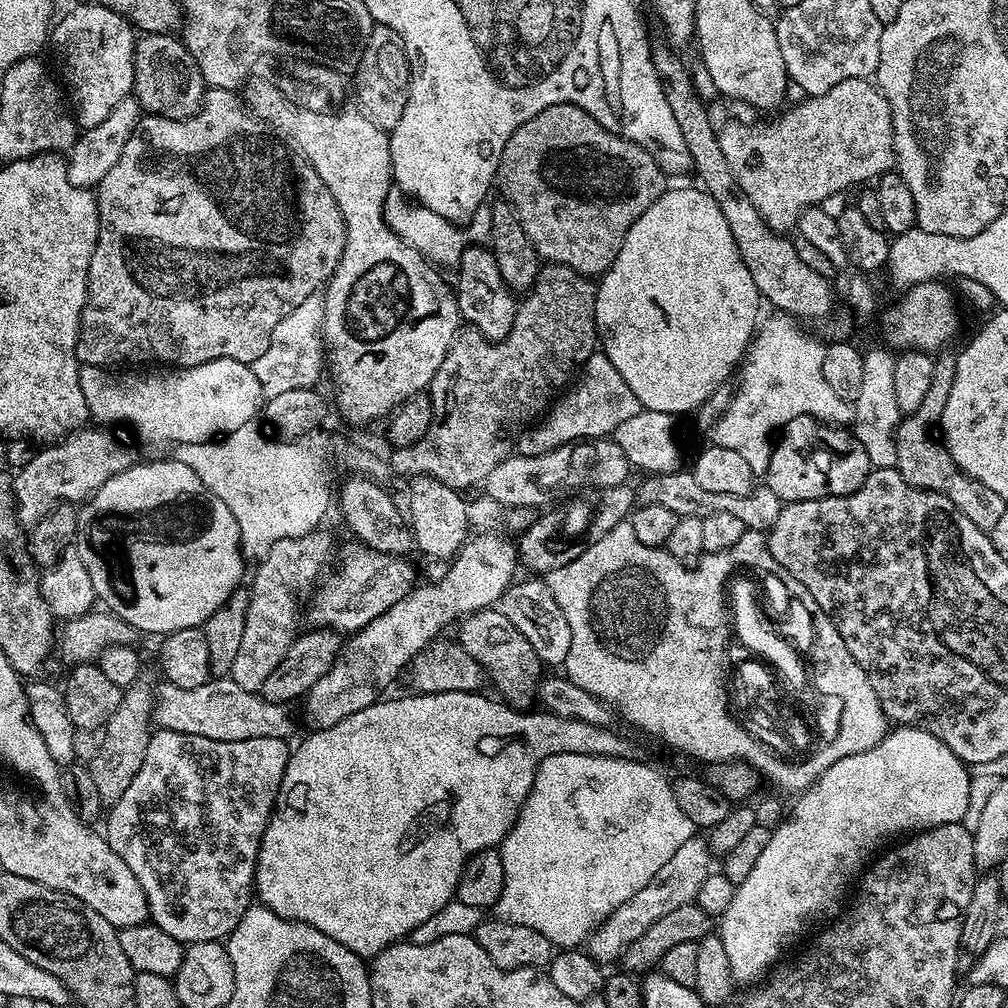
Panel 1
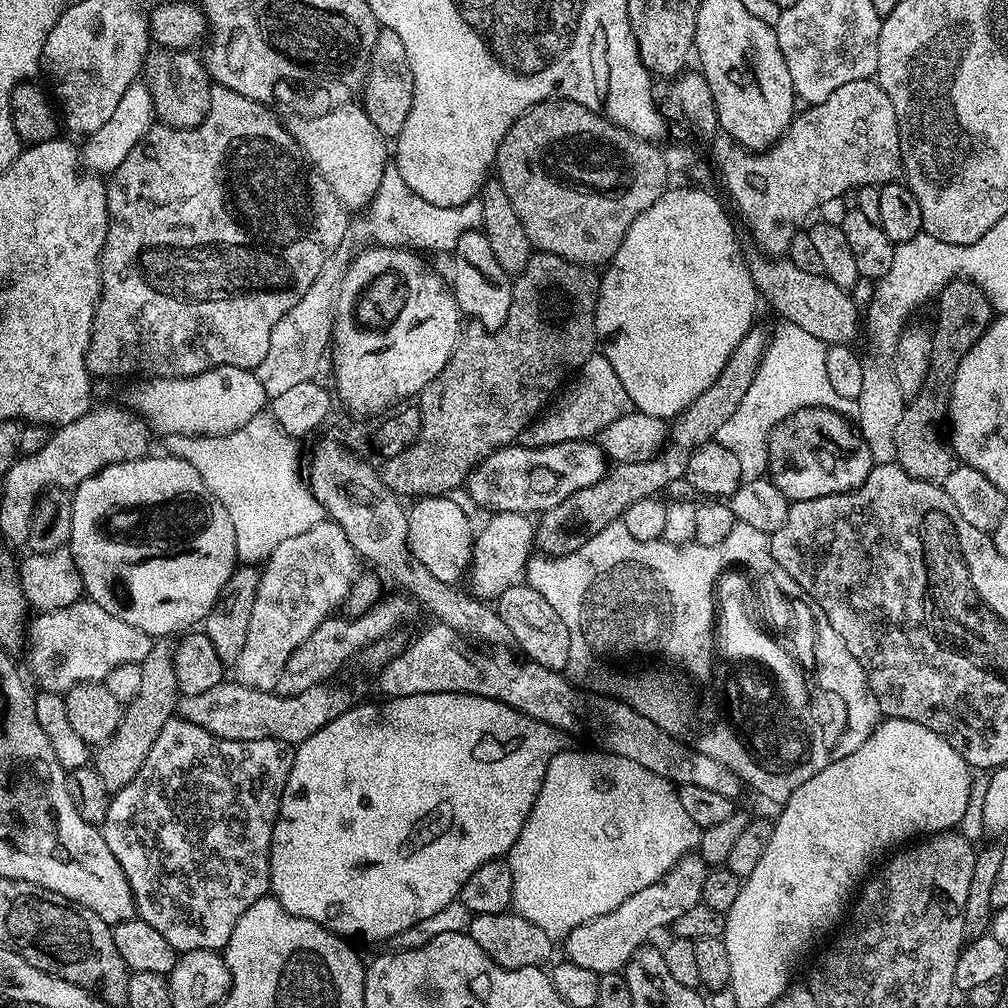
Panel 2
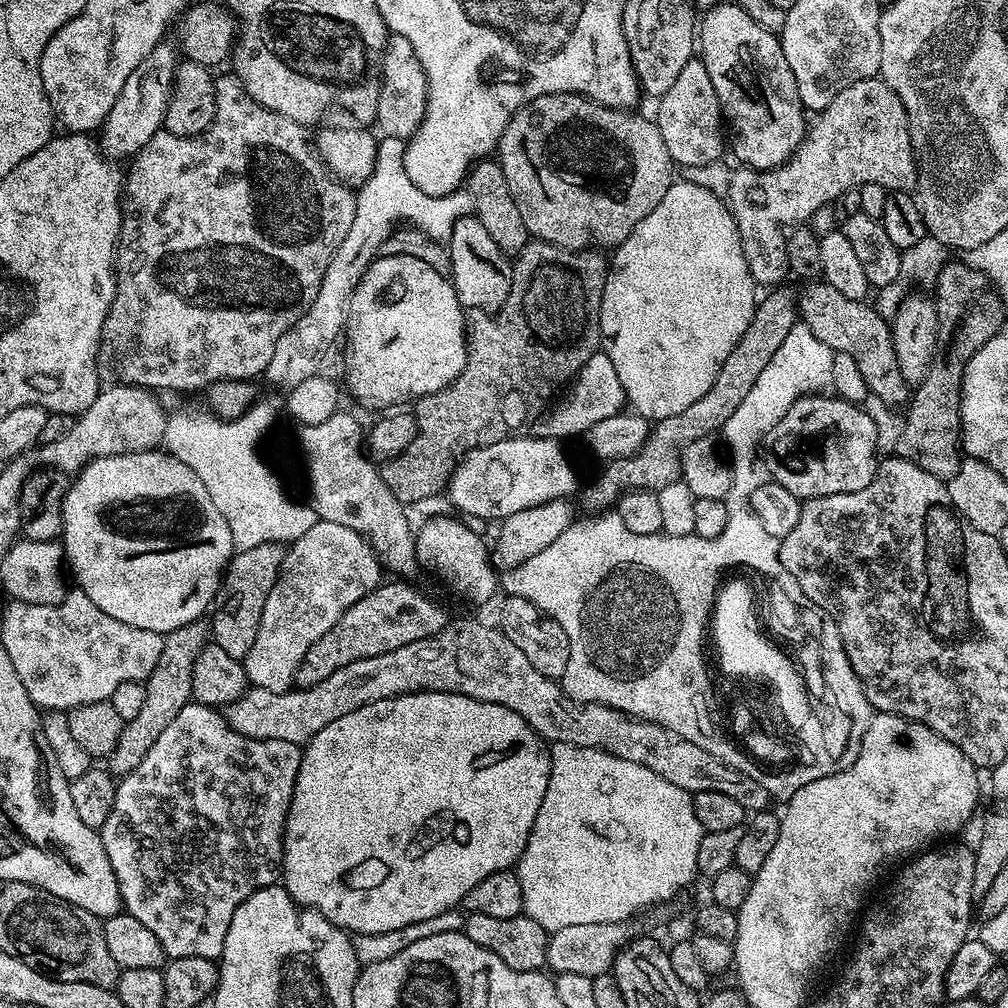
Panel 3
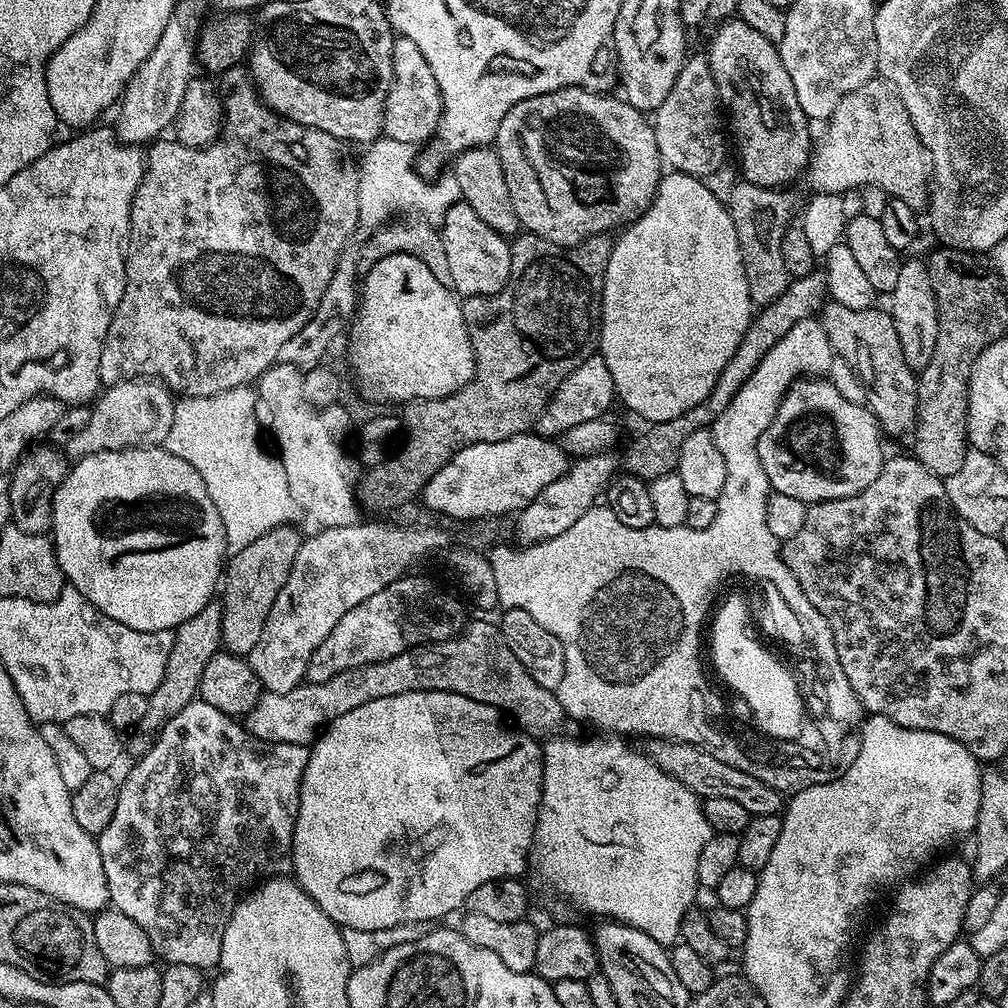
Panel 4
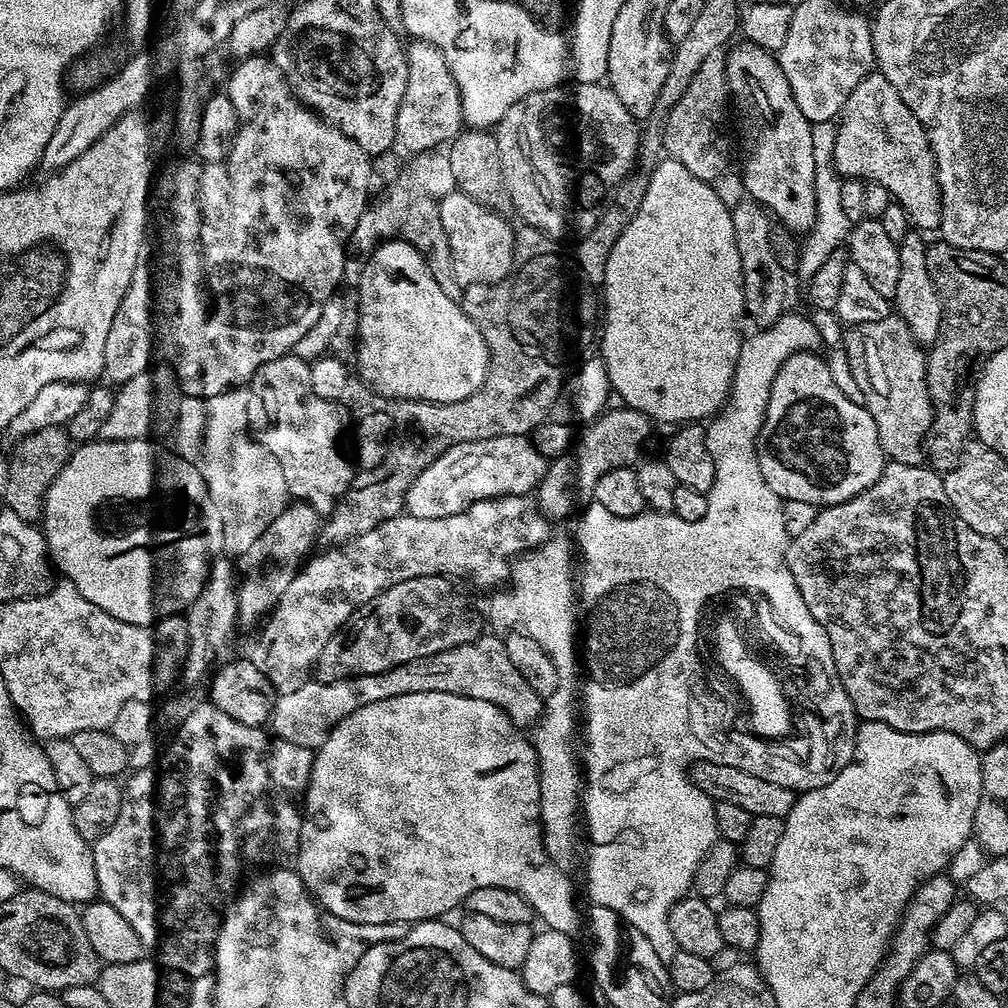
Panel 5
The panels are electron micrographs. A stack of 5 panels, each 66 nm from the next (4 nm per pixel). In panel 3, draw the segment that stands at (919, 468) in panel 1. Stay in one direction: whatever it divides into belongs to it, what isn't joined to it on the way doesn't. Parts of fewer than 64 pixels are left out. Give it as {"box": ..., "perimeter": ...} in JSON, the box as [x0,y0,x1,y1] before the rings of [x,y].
{"box":[895,259,1006,481],"perimeter":[[[949,259],[940,268],[934,285],[934,303],[938,314],[938,342],[926,378],[915,385],[910,403],[903,413],[895,455],[922,466],[926,474],[950,481],[958,474],[962,459],[960,442],[960,387],[970,358],[1006,323],[1006,305],[984,272],[974,270],[963,259]]]}

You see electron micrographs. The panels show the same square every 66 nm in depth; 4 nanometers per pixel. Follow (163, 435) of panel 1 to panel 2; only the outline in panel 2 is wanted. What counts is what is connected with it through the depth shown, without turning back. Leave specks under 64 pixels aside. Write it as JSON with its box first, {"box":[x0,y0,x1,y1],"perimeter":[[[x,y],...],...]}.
{"box":[126,368,270,436],"perimeter":[[[215,368],[206,370],[203,376],[158,376],[154,382],[133,384],[136,385],[133,386],[128,400],[126,399],[127,407],[139,412],[148,421],[148,427],[153,433],[173,436],[225,436],[226,433],[238,430],[246,422],[250,422],[250,418],[257,416],[270,400],[250,368]]]}

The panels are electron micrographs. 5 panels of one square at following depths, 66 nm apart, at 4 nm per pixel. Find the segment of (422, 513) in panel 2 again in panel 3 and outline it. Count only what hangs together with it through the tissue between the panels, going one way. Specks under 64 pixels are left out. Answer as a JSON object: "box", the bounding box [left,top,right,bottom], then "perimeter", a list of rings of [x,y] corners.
{"box":[415,516,498,604],"perimeter":[[[436,516],[415,529],[416,557],[420,567],[427,571],[429,568],[436,576],[444,576],[445,582],[452,584],[462,599],[472,604],[488,604],[495,598],[496,588],[498,592],[498,572],[496,576],[492,569],[489,545],[487,548],[484,544],[476,544],[475,530],[467,528],[463,519],[452,516]]]}

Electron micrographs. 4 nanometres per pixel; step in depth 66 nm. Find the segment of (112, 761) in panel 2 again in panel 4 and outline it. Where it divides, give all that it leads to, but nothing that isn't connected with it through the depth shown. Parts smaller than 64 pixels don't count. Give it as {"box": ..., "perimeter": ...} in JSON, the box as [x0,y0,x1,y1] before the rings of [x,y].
{"box":[126,602,224,758],"perimeter":[[[210,602],[194,618],[186,618],[174,630],[174,646],[170,650],[170,658],[166,658],[166,674],[162,674],[162,682],[148,696],[146,715],[138,726],[138,730],[131,733],[132,741],[129,739],[126,744],[127,751],[133,752],[133,757],[139,758],[148,753],[152,746],[154,737],[178,710],[182,710],[191,700],[197,699],[202,682],[202,670],[206,670],[206,662],[214,658],[216,652],[221,651],[222,645],[222,618],[224,617],[223,607],[219,603]]]}

